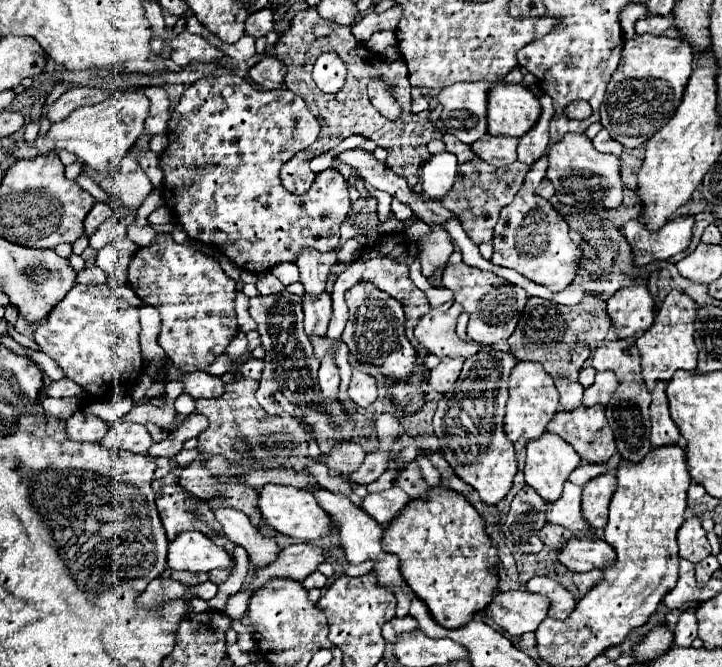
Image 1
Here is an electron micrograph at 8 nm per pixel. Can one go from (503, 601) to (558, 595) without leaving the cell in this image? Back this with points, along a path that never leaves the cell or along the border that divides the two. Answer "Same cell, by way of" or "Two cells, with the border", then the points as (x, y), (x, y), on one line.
Two cells, with the border (524, 588), (528, 592), (533, 592), (534, 594), (541, 594), (542, 596), (548, 598), (548, 600), (550, 601), (550, 607), (548, 608), (547, 617)

